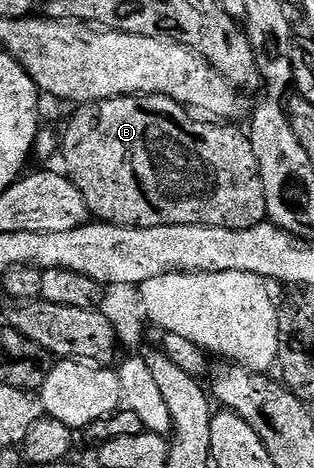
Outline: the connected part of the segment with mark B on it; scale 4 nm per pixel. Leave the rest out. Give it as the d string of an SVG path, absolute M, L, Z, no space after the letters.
M138 95L136 97L116 97L106 101L91 101L88 105L80 106L78 113L69 121L65 129L65 137L60 138L59 153L65 156L64 172L69 180L79 187L83 199L89 204L90 214L98 222L106 225L126 225L132 229L146 229L160 225L210 225L224 229L250 229L266 220L267 199L263 191L263 179L259 175L259 163L255 159L255 147L251 147L248 136L237 129L232 129L229 123L210 123L198 119L185 106L175 103L166 97L156 95Z

